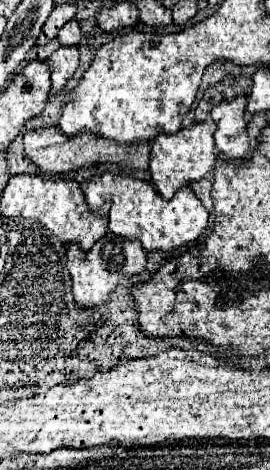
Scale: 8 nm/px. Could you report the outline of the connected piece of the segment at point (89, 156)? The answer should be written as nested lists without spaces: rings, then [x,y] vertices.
[[[48,126],[48,128],[36,128],[36,130],[26,130],[24,134],[24,148],[30,160],[44,172],[44,174],[64,174],[78,170],[82,166],[94,166],[102,162],[112,162],[112,164],[122,164],[122,166],[132,166],[138,170],[148,168],[150,162],[150,142],[140,142],[140,144],[122,144],[122,142],[112,142],[108,138],[100,138],[88,132],[80,132],[72,138],[60,132],[58,126]]]

